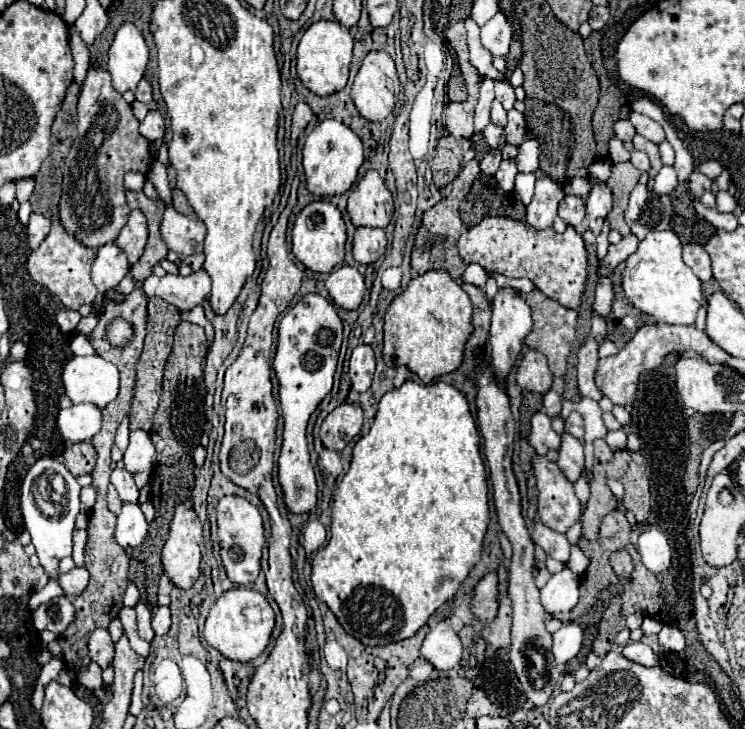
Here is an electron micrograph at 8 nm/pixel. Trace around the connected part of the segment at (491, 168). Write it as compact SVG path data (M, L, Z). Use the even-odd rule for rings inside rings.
M492 150L492 152L488 152L488 154L482 158L480 170L482 170L484 174L490 174L490 176L492 176L492 174L498 170L500 160L502 160L502 154L500 154L498 150Z

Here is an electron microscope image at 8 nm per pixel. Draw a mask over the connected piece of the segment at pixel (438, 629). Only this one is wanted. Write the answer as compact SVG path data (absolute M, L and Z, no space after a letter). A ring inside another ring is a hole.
M440 622L426 634L420 652L436 670L450 670L462 658L462 642L448 622Z

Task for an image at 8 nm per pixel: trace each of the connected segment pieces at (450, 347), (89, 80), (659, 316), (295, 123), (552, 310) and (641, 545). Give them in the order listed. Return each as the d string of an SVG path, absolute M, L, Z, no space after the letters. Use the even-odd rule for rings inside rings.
M430 270L420 276L414 276L408 284L408 288L392 300L392 304L386 310L384 316L384 362L388 366L398 368L400 364L406 364L412 372L420 376L422 382L432 382L440 378L442 374L454 372L464 358L464 346L468 338L472 336L474 326L472 326L472 302L468 294L462 290L462 286L452 280L448 272L442 270Z
M92 66L80 88L78 138L64 160L60 198L60 224L74 234L80 244L92 250L114 242L128 220L130 208L124 196L124 174L148 174L154 162L154 154L150 152L152 142L138 132L138 124L132 106L112 88L110 74Z
M672 230L648 232L646 238L640 240L638 250L626 260L622 286L628 302L664 324L694 324L702 304L702 282L682 262L682 244Z
M298 102L296 108L294 108L294 114L292 114L292 140L298 140L300 134L306 130L308 122L312 120L312 110L306 102Z
M534 288L528 294L518 292L518 296L522 296L526 300L526 304L532 308L532 320L534 320L534 328L526 336L524 342L530 348L542 352L548 358L548 366L550 366L550 370L552 370L552 374L556 378L564 376L564 372L566 372L566 360L568 360L572 342L574 342L574 336L576 336L576 318L578 318L578 312L570 310L570 308L564 308L562 304L546 298L538 288Z
M654 526L640 534L636 546L638 546L638 552L640 552L644 566L648 570L652 570L654 574L658 574L670 566L668 538L660 530L656 530Z

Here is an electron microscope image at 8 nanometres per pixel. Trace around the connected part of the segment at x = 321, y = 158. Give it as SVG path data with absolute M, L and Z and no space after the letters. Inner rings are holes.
M338 120L320 122L306 138L302 148L302 166L306 174L306 188L314 196L334 196L344 194L356 182L358 168L364 162L360 138Z

